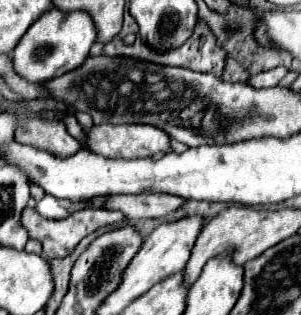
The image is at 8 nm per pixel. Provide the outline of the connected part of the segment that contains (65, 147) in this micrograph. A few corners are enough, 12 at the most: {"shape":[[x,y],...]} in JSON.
{"shape":[[22,124],[16,142],[62,158],[82,144],[64,124]]}

